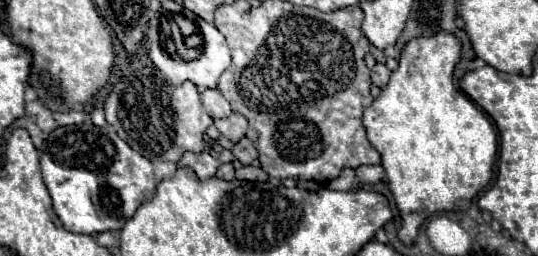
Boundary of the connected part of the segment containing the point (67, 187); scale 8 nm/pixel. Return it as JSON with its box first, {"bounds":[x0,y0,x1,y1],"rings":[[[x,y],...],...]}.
{"bounds":[41,121,157,235],"rings":[[[91,121],[51,133],[49,149],[41,155],[41,173],[63,227],[87,235],[119,231],[157,187],[151,161],[133,151],[111,127],[101,129]]]}

